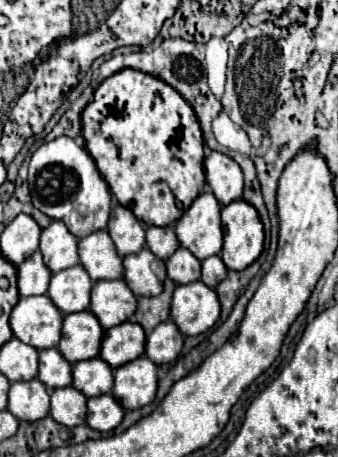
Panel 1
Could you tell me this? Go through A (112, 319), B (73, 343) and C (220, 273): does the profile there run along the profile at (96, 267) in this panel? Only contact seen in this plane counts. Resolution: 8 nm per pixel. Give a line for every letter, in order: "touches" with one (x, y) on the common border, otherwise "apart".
A: touches (107, 279)
B: apart
C: apart

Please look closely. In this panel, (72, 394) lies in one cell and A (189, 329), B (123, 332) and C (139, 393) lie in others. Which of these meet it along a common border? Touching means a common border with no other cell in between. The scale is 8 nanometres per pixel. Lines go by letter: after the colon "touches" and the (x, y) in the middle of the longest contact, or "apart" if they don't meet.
A: apart
B: apart
C: apart

